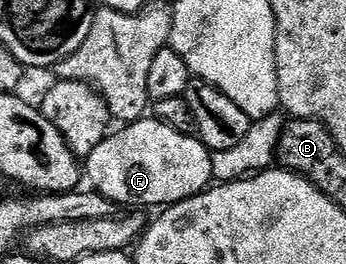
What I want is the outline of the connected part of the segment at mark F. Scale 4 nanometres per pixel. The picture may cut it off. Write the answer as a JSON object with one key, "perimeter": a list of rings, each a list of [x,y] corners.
{"perimeter":[[[146,116],[140,122],[122,125],[120,129],[118,134],[113,132],[106,136],[99,144],[99,148],[95,148],[95,152],[91,152],[91,156],[83,162],[83,170],[88,181],[89,178],[93,181],[92,189],[103,197],[122,207],[129,206],[125,208],[145,208],[141,206],[168,208],[176,202],[193,198],[214,181],[213,156],[200,138],[179,132],[152,116]]]}

